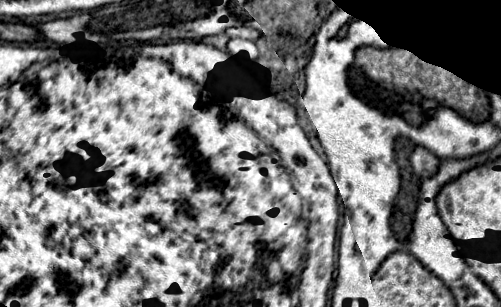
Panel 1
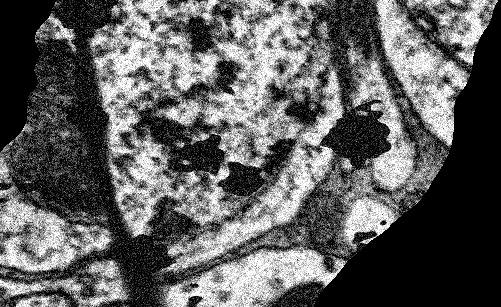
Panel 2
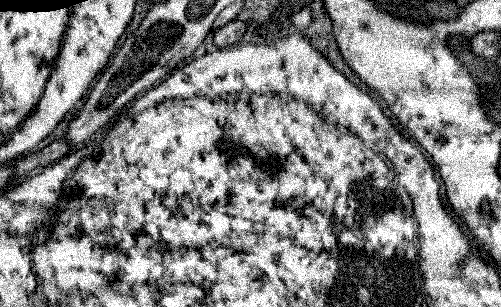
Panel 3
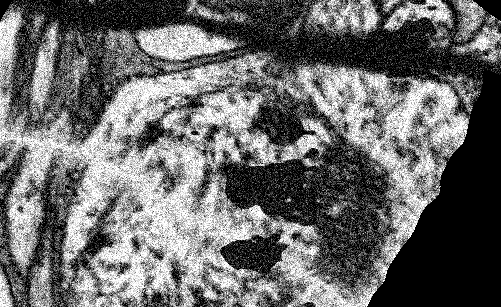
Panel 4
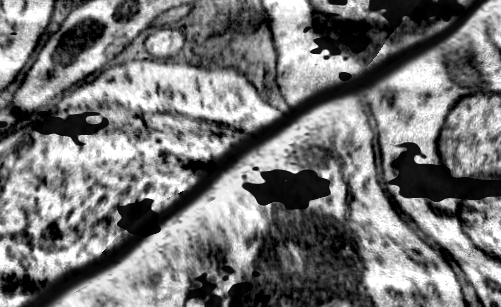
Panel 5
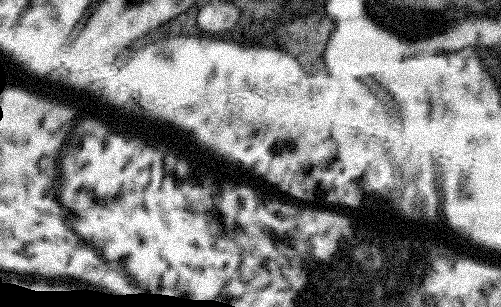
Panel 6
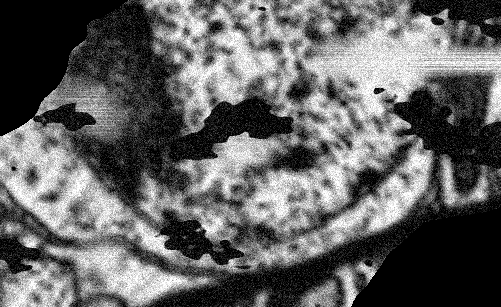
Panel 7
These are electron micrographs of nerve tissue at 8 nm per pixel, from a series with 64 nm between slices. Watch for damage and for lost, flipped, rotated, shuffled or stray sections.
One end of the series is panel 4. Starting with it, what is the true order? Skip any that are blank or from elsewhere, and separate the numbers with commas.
4, 6, 5, 3, 1, 7, 2

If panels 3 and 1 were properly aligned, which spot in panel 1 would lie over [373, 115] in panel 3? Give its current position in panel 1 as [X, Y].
[327, 194]

